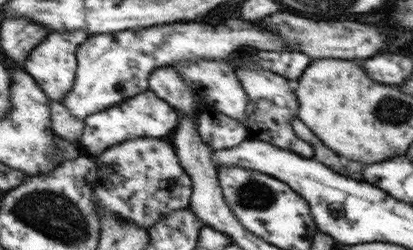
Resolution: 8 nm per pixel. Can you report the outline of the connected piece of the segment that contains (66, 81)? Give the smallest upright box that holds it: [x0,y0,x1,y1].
[22,33,88,104]

